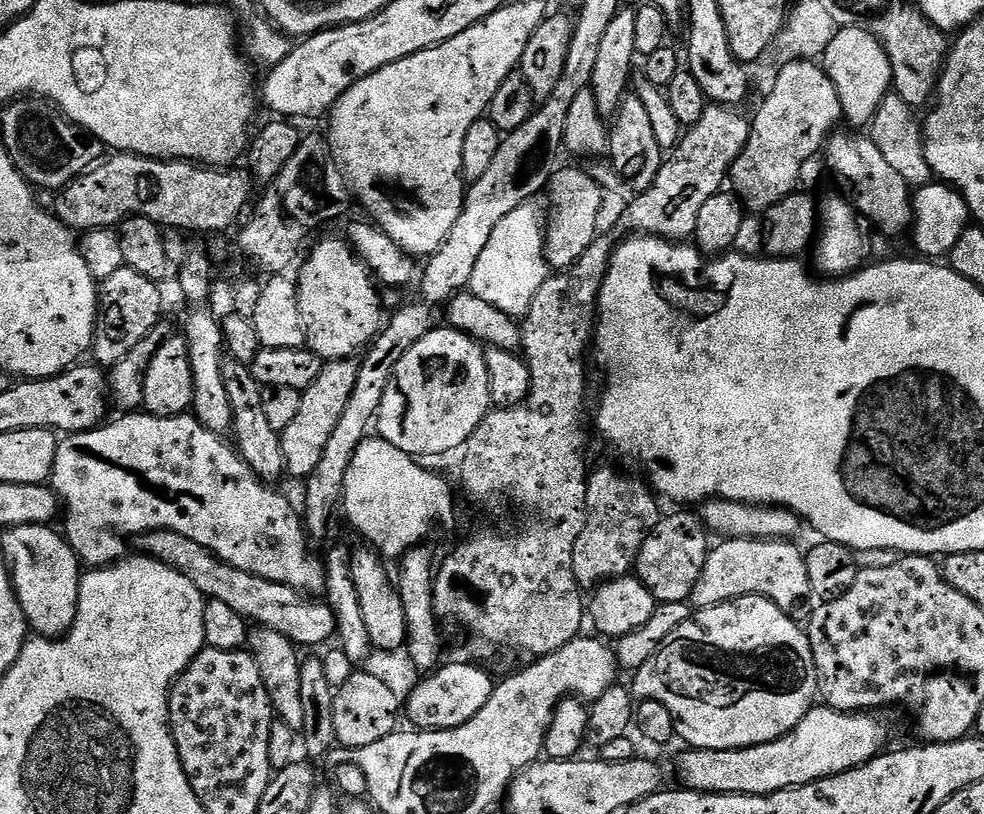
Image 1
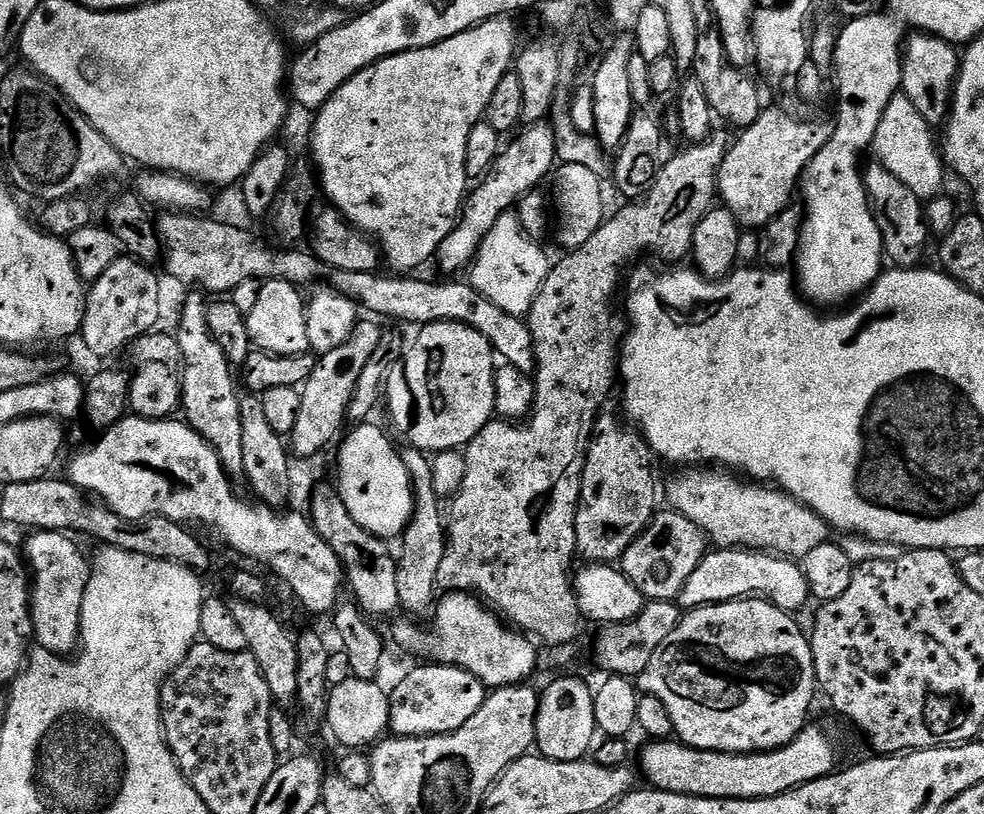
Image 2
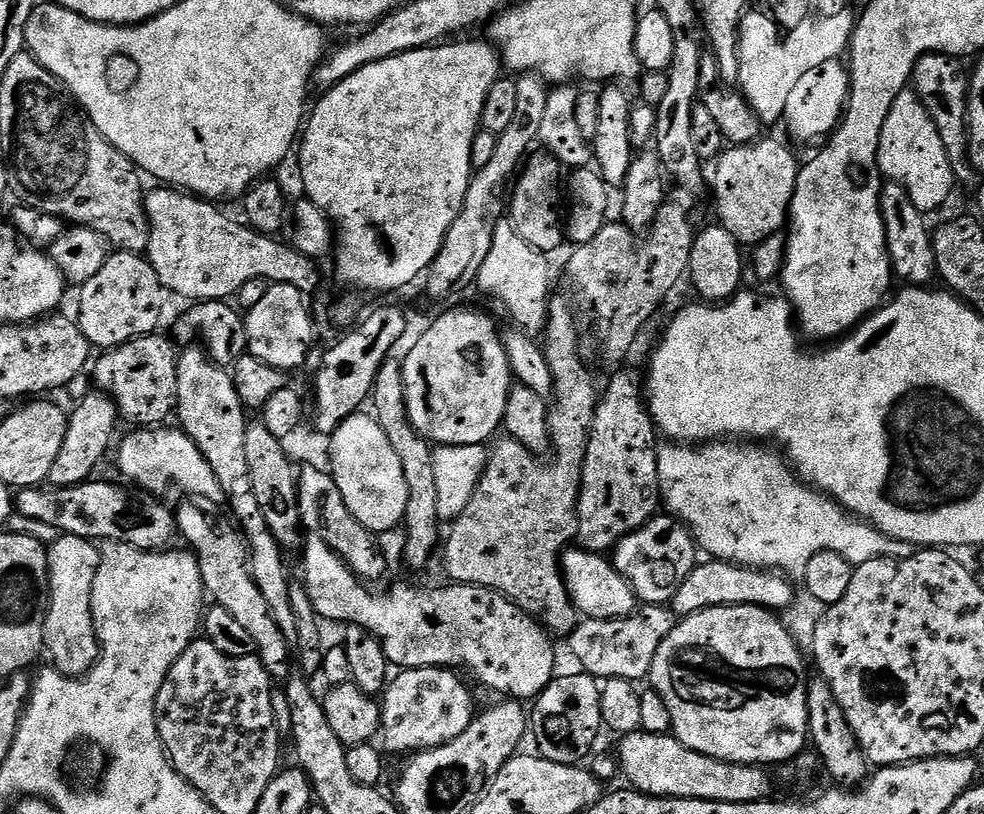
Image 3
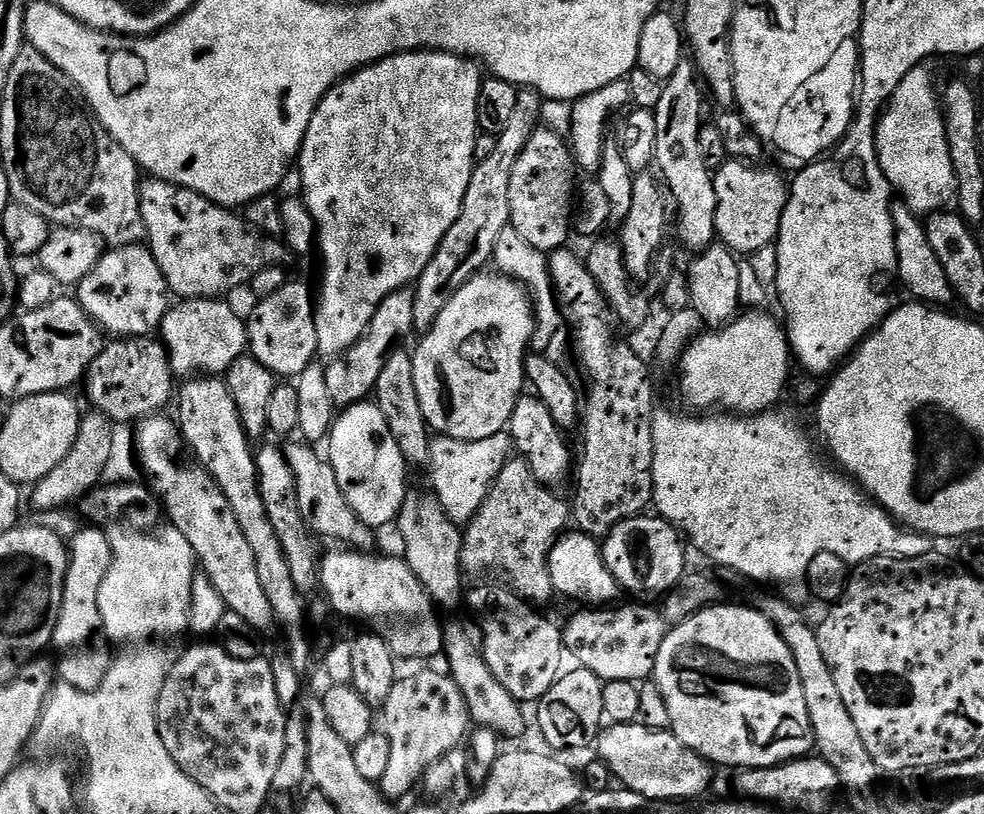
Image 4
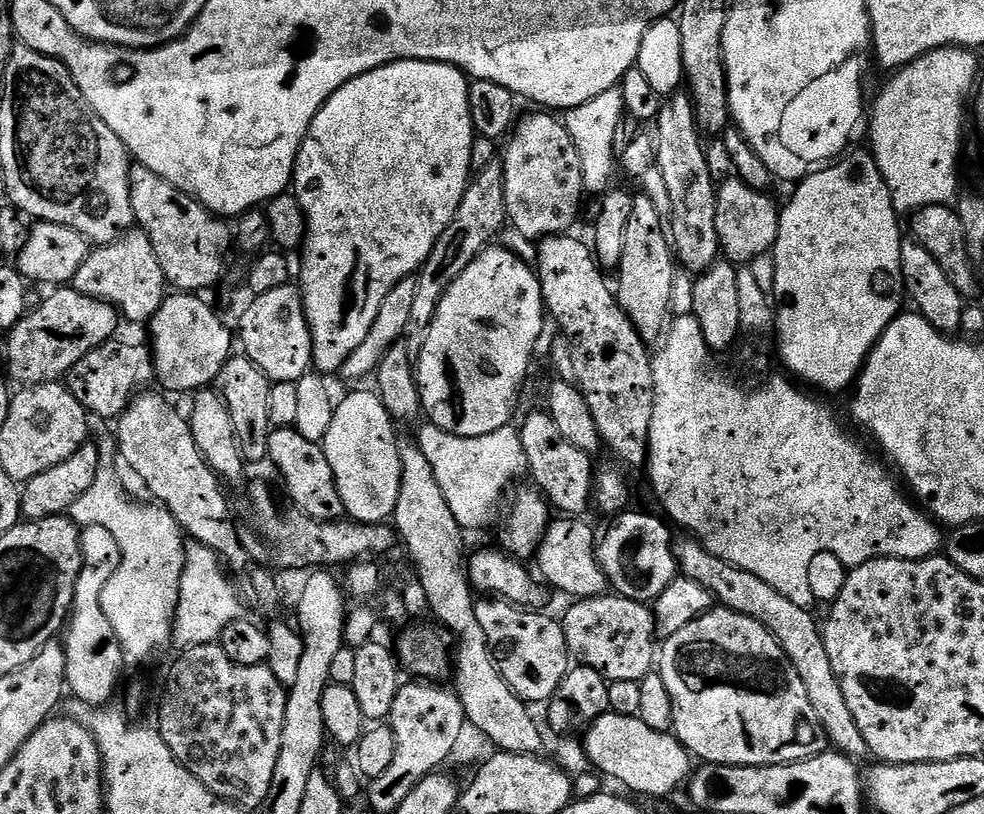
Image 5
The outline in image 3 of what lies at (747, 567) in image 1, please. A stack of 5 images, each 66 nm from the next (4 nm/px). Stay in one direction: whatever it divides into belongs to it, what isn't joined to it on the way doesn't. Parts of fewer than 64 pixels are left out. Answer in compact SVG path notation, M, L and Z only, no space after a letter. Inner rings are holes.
M715 558L697 563L696 569L678 586L678 594L670 602L670 607L677 617L693 616L704 608L725 608L731 604L753 604L759 608L780 610L792 604L793 581L775 570L757 570L745 568L739 564L730 564L727 560Z

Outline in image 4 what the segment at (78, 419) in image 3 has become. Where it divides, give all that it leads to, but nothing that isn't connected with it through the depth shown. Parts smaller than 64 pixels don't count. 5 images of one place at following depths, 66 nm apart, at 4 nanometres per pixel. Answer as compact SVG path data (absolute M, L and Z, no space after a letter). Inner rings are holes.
M92 410L81 419L78 438L74 438L74 446L70 446L70 454L46 474L31 489L32 504L40 512L52 512L63 504L79 501L88 495L93 488L97 487L105 479L104 471L112 460L112 431L114 425L111 420L105 418L102 413Z

